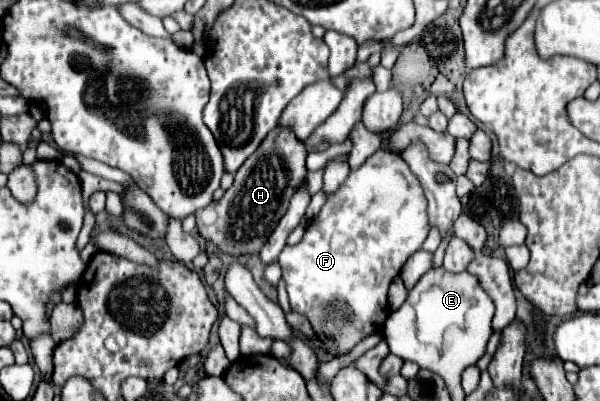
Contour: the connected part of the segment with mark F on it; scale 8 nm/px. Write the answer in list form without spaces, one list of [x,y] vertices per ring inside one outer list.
[[[391,151],[373,153],[359,169],[349,171],[347,181],[335,193],[327,195],[319,215],[309,221],[301,243],[281,251],[279,265],[283,269],[291,309],[311,321],[329,353],[341,355],[351,351],[357,341],[375,333],[387,319],[389,285],[399,275],[405,261],[421,249],[427,233],[427,201],[409,165]]]

